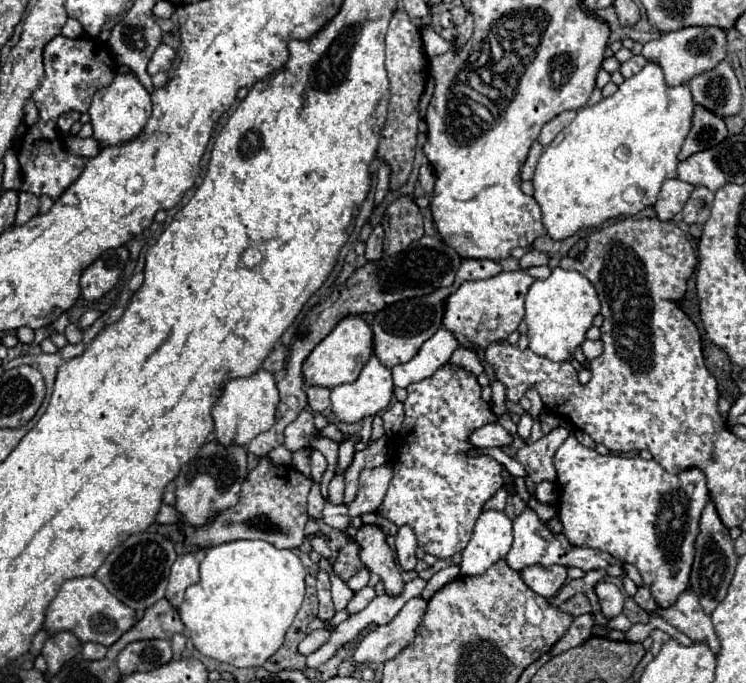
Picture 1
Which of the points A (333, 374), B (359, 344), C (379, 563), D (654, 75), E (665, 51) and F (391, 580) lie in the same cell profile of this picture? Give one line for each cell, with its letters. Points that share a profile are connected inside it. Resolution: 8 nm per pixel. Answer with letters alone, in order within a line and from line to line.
A B
C F
D
E

